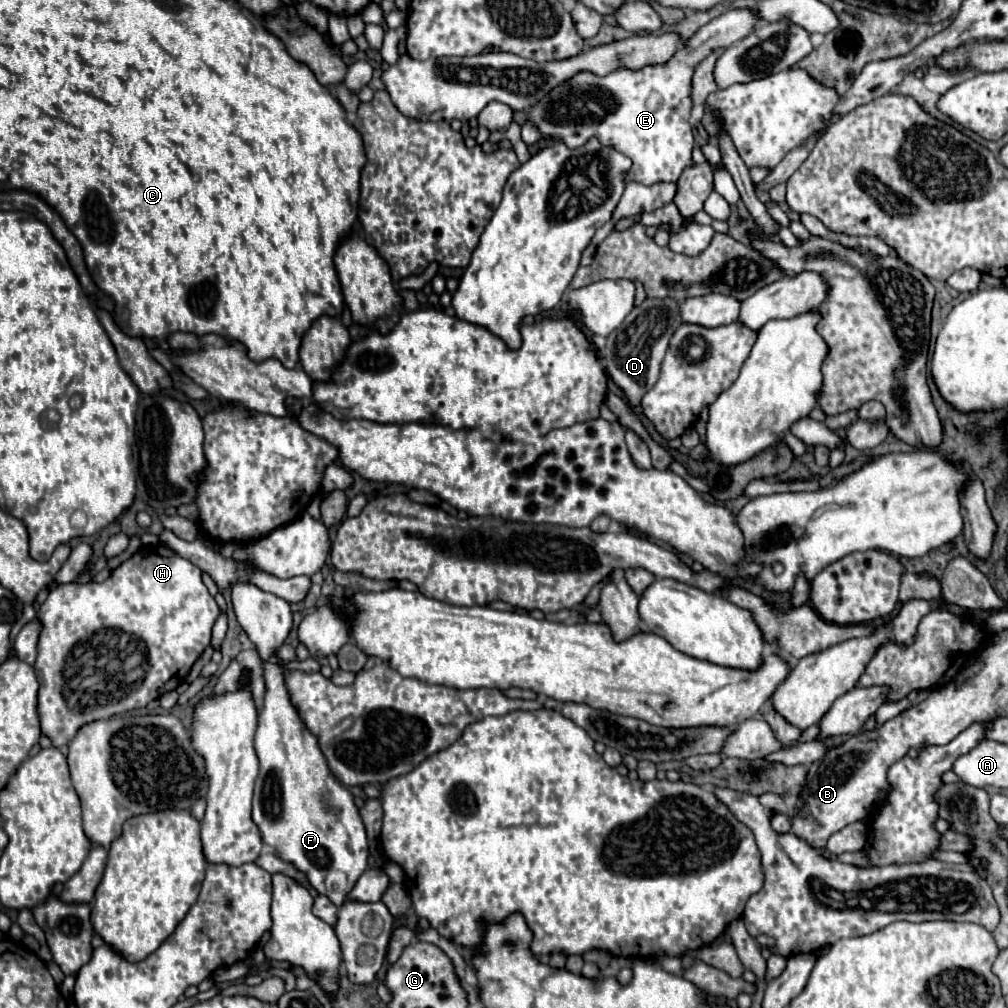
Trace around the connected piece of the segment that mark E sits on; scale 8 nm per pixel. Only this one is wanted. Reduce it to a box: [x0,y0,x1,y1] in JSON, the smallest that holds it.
[527,9,759,185]

